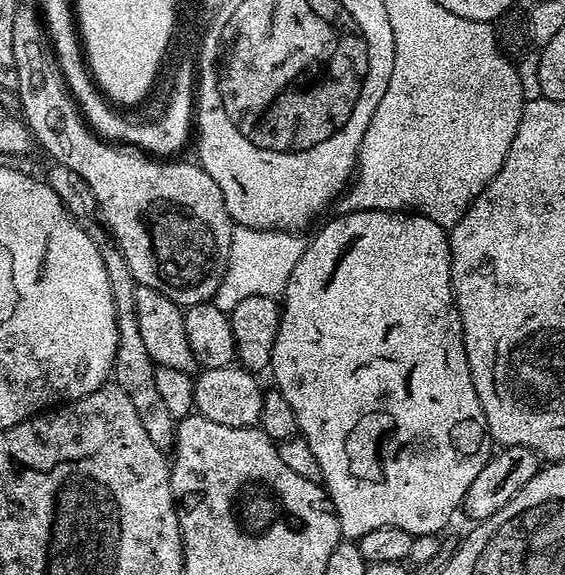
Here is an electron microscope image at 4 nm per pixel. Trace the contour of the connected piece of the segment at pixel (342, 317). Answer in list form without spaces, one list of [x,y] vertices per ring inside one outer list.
[[[346,212],[344,214],[334,215],[334,220],[329,220],[317,233],[310,239],[303,250],[303,258],[299,258],[299,262],[295,262],[295,270],[291,270],[291,278],[287,282],[283,293],[283,303],[281,304],[281,321],[279,322],[279,334],[275,338],[275,346],[273,347],[273,363],[271,365],[271,373],[273,372],[273,380],[276,391],[283,394],[283,398],[287,398],[291,410],[297,419],[297,431],[301,437],[307,442],[307,446],[311,446],[315,458],[319,461],[319,470],[321,471],[321,479],[323,487],[328,495],[330,504],[333,505],[334,512],[339,518],[339,526],[341,527],[342,537],[348,538],[350,541],[360,541],[363,534],[367,534],[371,530],[379,530],[379,526],[395,526],[399,530],[407,530],[413,537],[422,536],[423,534],[437,534],[442,530],[441,527],[448,522],[453,516],[453,511],[460,509],[465,503],[465,495],[471,486],[471,482],[475,482],[479,470],[483,470],[483,466],[490,458],[491,437],[489,435],[489,427],[485,421],[483,414],[483,406],[479,406],[479,394],[475,394],[475,386],[471,382],[471,370],[467,362],[467,354],[465,353],[465,339],[463,338],[463,330],[461,329],[461,315],[457,312],[457,304],[453,301],[453,283],[451,282],[451,258],[449,257],[449,233],[446,229],[440,228],[435,222],[431,222],[431,218],[419,216],[415,212]]]

